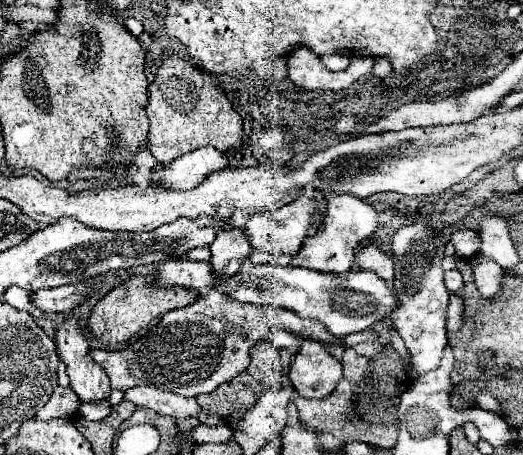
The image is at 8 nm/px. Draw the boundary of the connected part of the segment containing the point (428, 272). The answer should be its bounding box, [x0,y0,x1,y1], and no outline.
[390,221,449,373]

